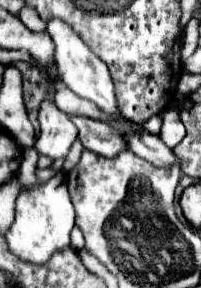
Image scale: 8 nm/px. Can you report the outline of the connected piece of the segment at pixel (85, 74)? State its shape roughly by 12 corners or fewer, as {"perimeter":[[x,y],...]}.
{"perimeter":[[61,20],[47,22],[59,80],[123,120],[113,80]]}

